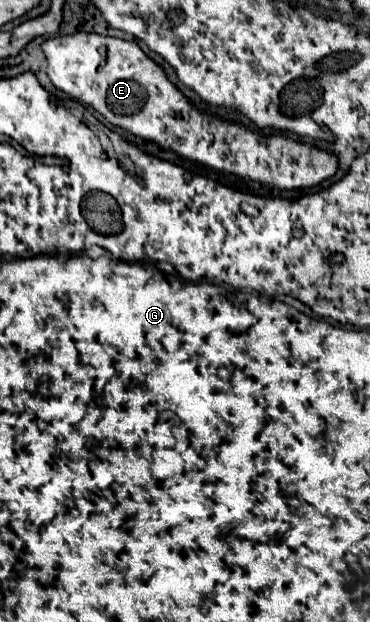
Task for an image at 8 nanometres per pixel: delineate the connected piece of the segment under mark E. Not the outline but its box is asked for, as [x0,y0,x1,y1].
[42,32,338,190]

